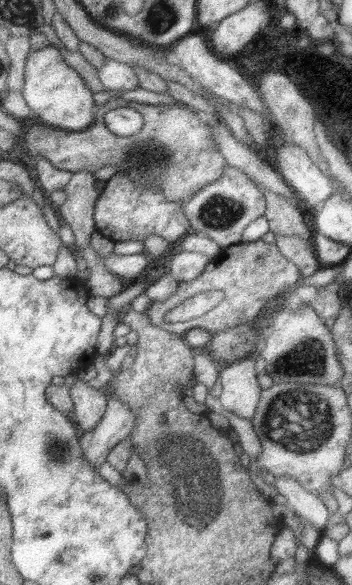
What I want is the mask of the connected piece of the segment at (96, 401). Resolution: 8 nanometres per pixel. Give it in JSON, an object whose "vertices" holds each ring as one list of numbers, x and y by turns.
{"vertices":[[77,374,77,382,69,388,69,394,73,400,75,424,83,432,89,432,103,418,103,412,107,408,107,394,101,394,97,388,83,382,79,374]]}

